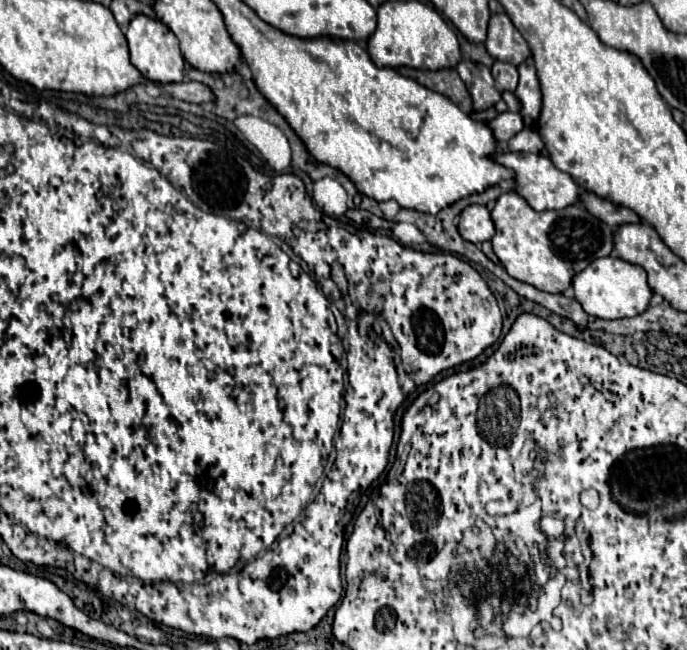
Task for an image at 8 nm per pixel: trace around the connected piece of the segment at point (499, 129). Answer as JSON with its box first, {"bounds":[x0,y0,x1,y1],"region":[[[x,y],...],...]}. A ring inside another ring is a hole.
{"bounds":[489,112,525,146],"region":[[[503,112],[499,114],[495,120],[489,122],[489,126],[493,128],[495,138],[505,146],[515,134],[519,134],[525,128],[523,116],[515,114],[515,112]]]}

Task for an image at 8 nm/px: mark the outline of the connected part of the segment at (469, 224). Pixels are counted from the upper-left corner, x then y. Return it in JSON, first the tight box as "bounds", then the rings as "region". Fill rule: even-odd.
{"bounds":[459,204,495,244],"region":[[[479,204],[467,206],[459,216],[459,234],[473,244],[491,240],[495,234],[495,224],[489,210]]]}

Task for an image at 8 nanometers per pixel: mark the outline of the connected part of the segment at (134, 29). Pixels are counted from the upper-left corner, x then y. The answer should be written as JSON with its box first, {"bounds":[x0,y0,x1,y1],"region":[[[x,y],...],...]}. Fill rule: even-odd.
{"bounds":[125,14,185,84],"region":[[[139,14],[139,16],[133,18],[133,22],[129,24],[125,36],[127,36],[127,42],[129,42],[131,64],[133,64],[147,80],[161,82],[161,84],[171,84],[171,82],[181,82],[181,80],[183,80],[185,58],[183,58],[183,54],[181,54],[181,50],[179,50],[179,40],[175,38],[175,34],[173,34],[163,22]]]}

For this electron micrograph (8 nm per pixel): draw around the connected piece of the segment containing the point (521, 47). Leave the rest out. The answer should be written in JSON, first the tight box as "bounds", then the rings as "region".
{"bounds":[485,12,531,66],"region":[[[505,12],[491,16],[485,46],[495,60],[509,62],[515,66],[519,66],[525,58],[531,56],[527,42],[523,40],[523,36],[519,34],[519,30],[513,26],[511,18]]]}

